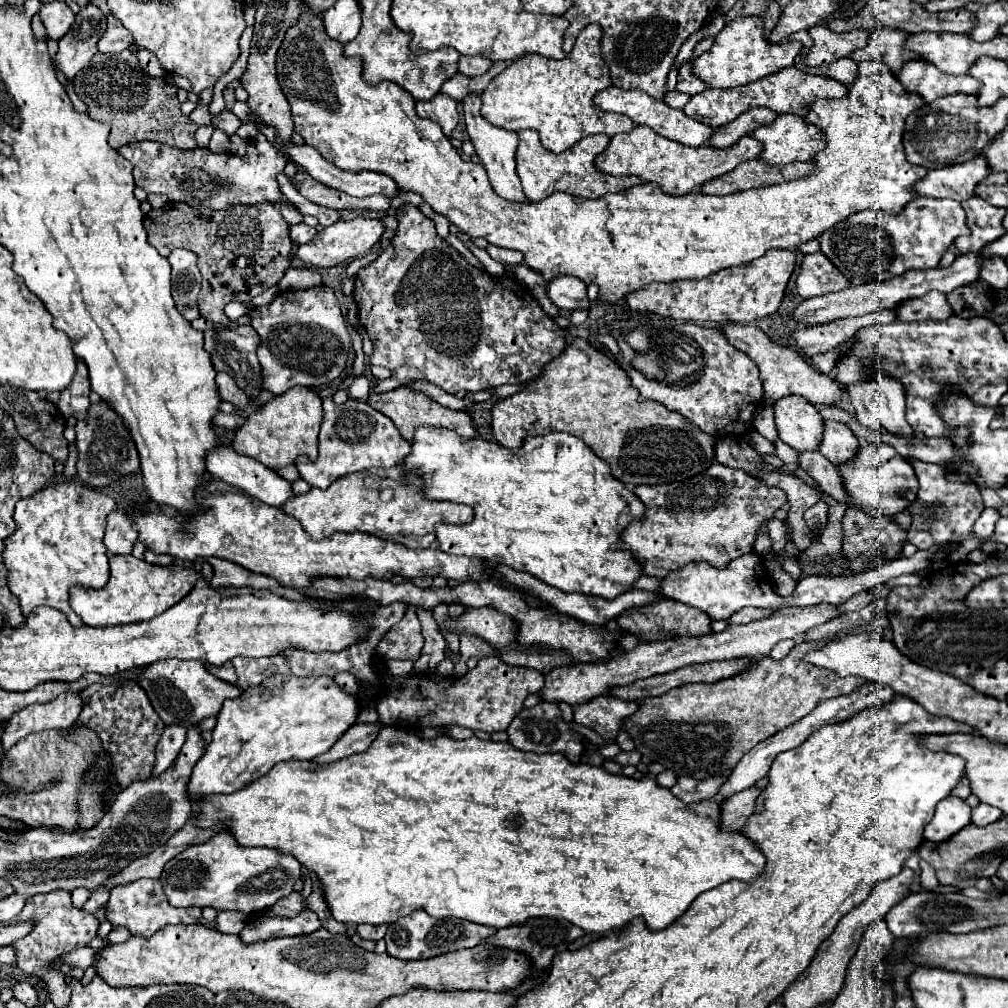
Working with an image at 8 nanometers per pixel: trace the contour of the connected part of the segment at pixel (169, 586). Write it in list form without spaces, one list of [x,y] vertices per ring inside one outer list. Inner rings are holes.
[[[111,556],[109,558],[111,576],[109,582],[99,590],[87,590],[83,586],[71,586],[71,608],[87,626],[117,626],[129,622],[151,620],[157,614],[163,614],[173,604],[183,600],[197,580],[203,578],[210,582],[213,569],[207,562],[200,572],[185,566],[157,566],[135,556]],[[115,622],[115,624],[107,624]]]

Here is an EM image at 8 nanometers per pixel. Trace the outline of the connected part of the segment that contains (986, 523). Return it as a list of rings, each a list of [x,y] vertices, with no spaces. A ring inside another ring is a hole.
[[[985,508],[985,512],[975,520],[975,526],[973,526],[973,536],[977,538],[987,538],[993,534],[993,528],[995,528],[995,522],[999,520],[999,512],[993,510],[993,508]]]

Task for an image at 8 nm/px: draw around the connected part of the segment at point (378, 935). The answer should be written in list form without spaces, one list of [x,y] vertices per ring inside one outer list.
[[[361,924],[361,926],[357,926],[357,932],[359,932],[359,936],[361,936],[361,938],[377,942],[377,940],[381,940],[381,938],[385,936],[385,932],[387,932],[387,926],[385,926],[385,924],[381,924],[381,926]]]

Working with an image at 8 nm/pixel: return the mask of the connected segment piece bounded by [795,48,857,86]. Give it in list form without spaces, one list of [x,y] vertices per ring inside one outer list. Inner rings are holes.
[[[803,48],[801,54],[795,58],[795,66],[797,66],[799,70],[811,72],[811,74],[821,74],[821,72],[823,72],[825,76],[829,76],[829,78],[833,78],[833,80],[839,80],[839,82],[843,82],[845,86],[851,86],[853,80],[855,80],[855,76],[857,76],[857,64],[855,64],[853,60],[849,60],[849,58],[841,58],[841,60],[835,60],[835,62],[831,62],[831,64],[817,66],[817,68],[807,68],[807,66],[803,66],[803,58],[805,58],[805,48]]]

